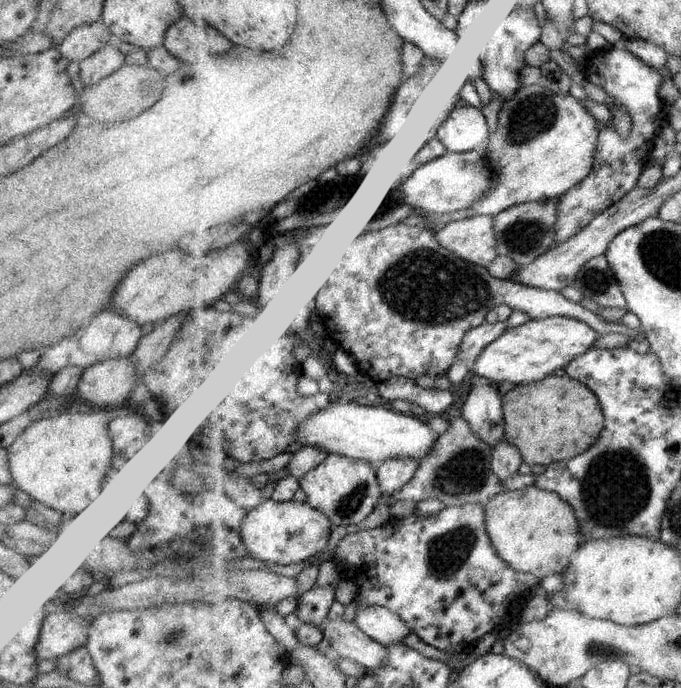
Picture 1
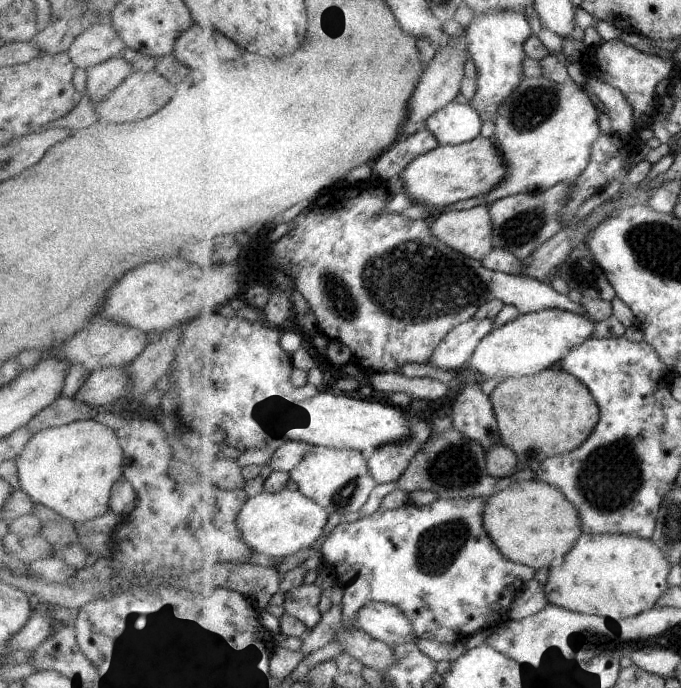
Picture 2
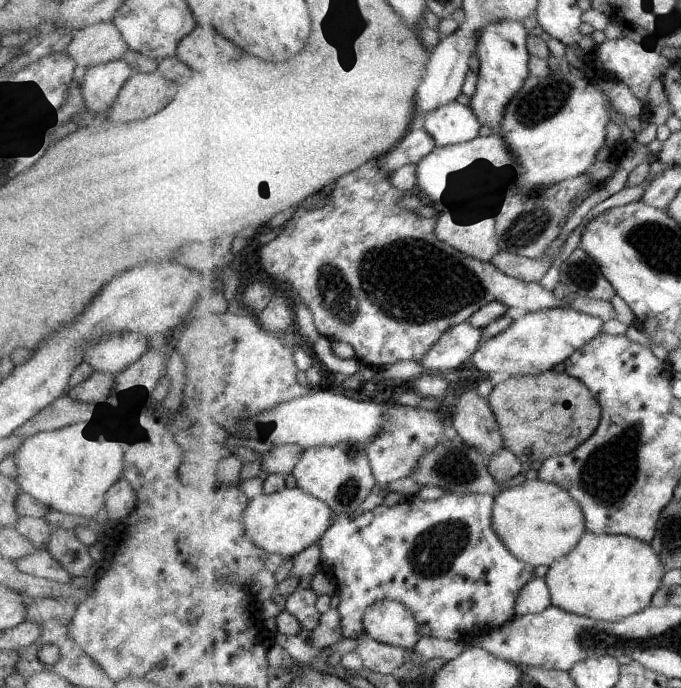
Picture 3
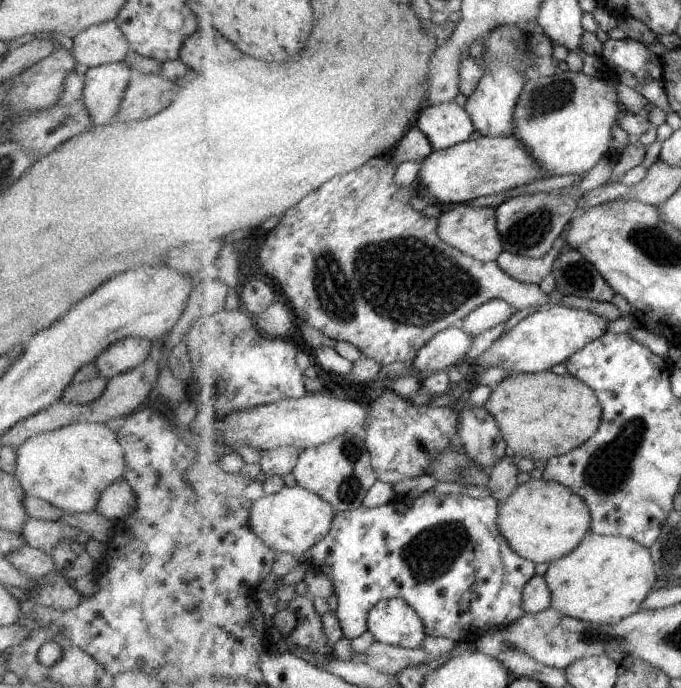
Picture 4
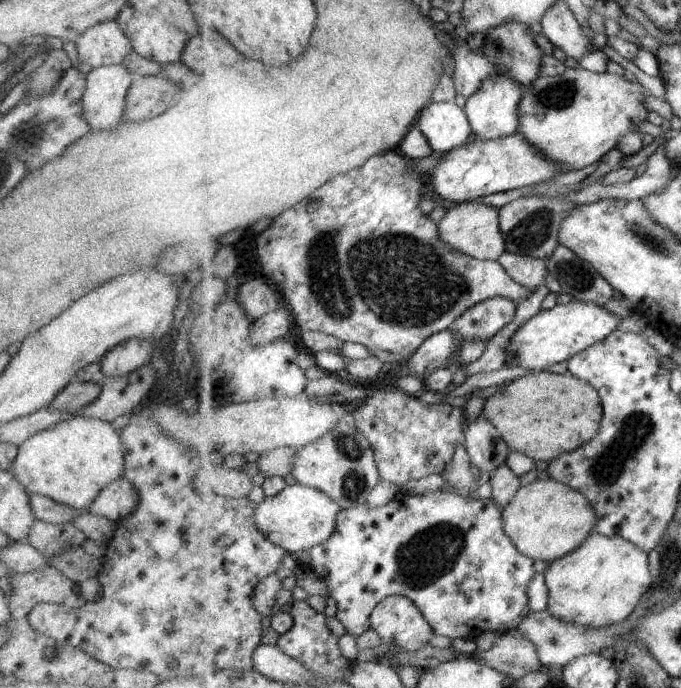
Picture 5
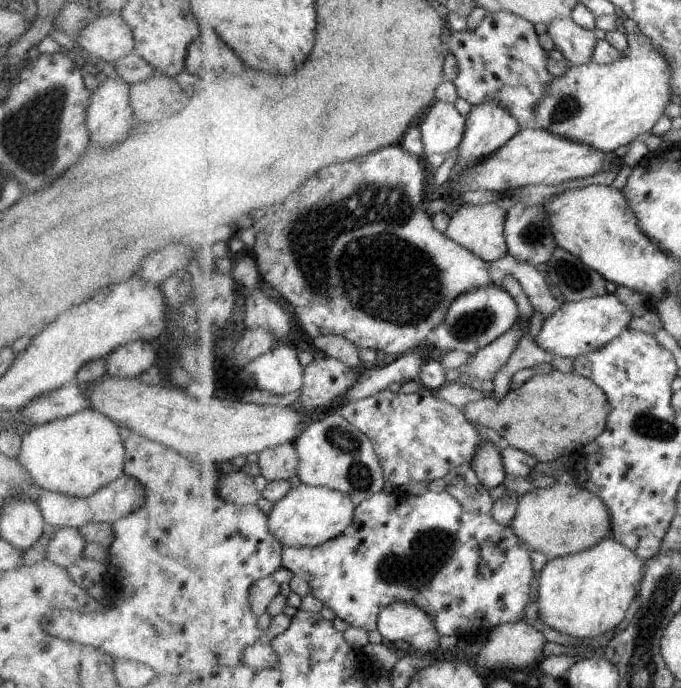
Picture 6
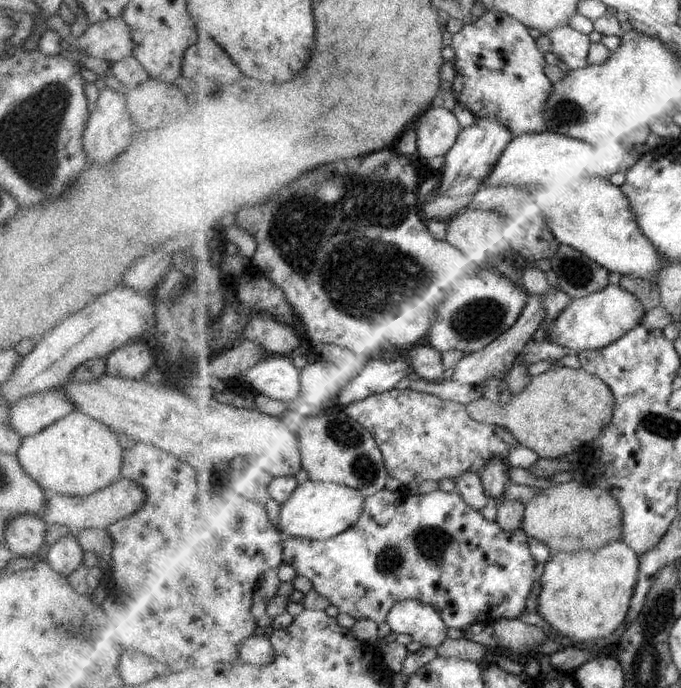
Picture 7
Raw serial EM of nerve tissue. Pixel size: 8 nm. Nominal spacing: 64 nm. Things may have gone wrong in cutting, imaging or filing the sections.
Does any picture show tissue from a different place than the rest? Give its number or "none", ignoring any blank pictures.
none

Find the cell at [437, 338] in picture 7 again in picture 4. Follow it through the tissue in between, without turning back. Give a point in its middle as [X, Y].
[497, 311]

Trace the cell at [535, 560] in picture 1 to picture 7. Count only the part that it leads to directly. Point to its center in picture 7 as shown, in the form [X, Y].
[570, 517]

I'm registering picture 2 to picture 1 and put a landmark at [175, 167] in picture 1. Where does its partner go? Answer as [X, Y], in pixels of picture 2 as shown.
[181, 172]

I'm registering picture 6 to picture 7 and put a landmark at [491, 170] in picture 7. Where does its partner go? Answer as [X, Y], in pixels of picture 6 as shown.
[495, 166]

